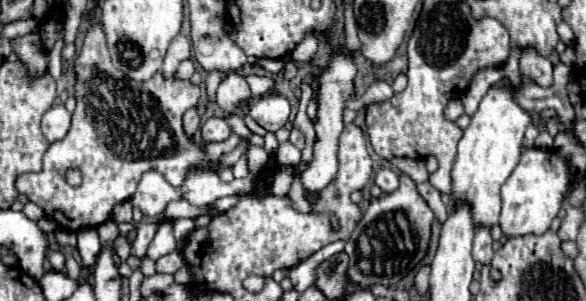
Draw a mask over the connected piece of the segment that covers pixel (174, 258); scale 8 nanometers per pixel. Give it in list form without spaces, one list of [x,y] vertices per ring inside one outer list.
[[[172,251],[156,261],[156,271],[160,273],[176,273],[180,267],[184,267],[184,257],[178,251]]]

